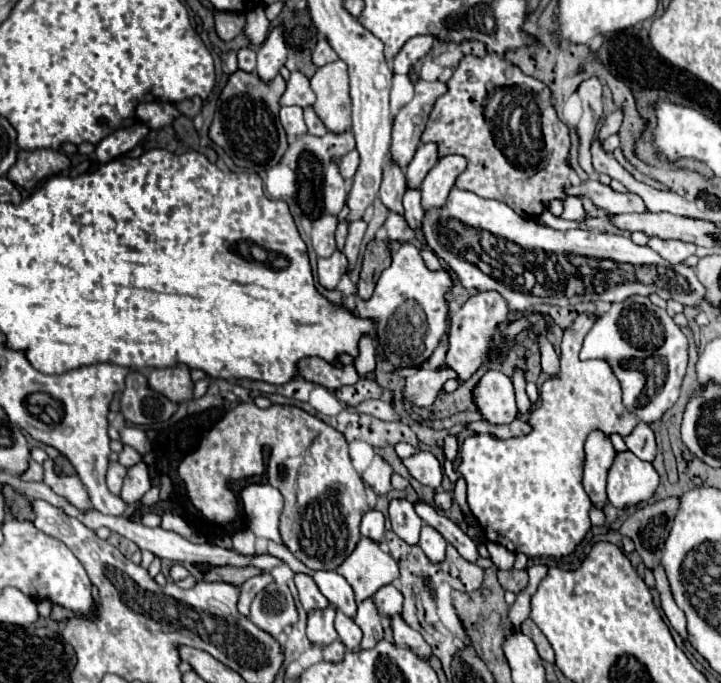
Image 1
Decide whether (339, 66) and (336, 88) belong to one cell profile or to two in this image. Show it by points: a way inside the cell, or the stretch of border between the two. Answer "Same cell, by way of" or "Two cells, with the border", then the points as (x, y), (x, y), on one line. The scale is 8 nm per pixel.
Same cell, by way of (336, 77)

